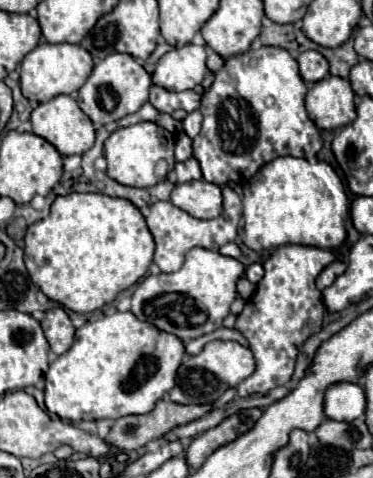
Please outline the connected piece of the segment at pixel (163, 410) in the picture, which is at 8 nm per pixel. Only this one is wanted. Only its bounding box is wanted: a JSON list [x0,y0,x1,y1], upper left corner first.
[105,399,213,451]

